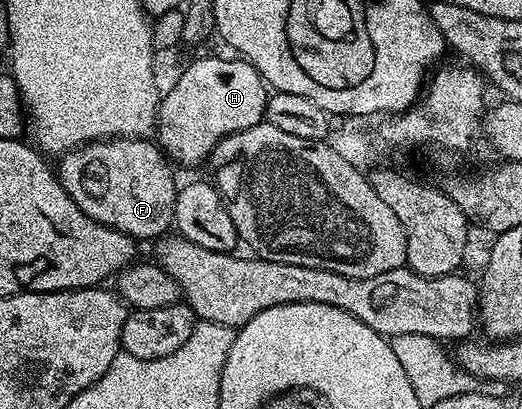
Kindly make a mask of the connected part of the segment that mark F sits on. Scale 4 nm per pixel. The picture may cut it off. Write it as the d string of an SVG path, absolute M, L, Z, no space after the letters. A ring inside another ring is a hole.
M117 136L106 140L93 140L90 144L71 148L69 152L63 153L59 160L60 185L66 190L66 194L70 194L70 198L74 198L74 202L78 202L78 206L86 215L94 218L94 222L124 232L137 242L155 241L173 227L178 183L176 184L176 176L172 173L173 165L151 139Z

